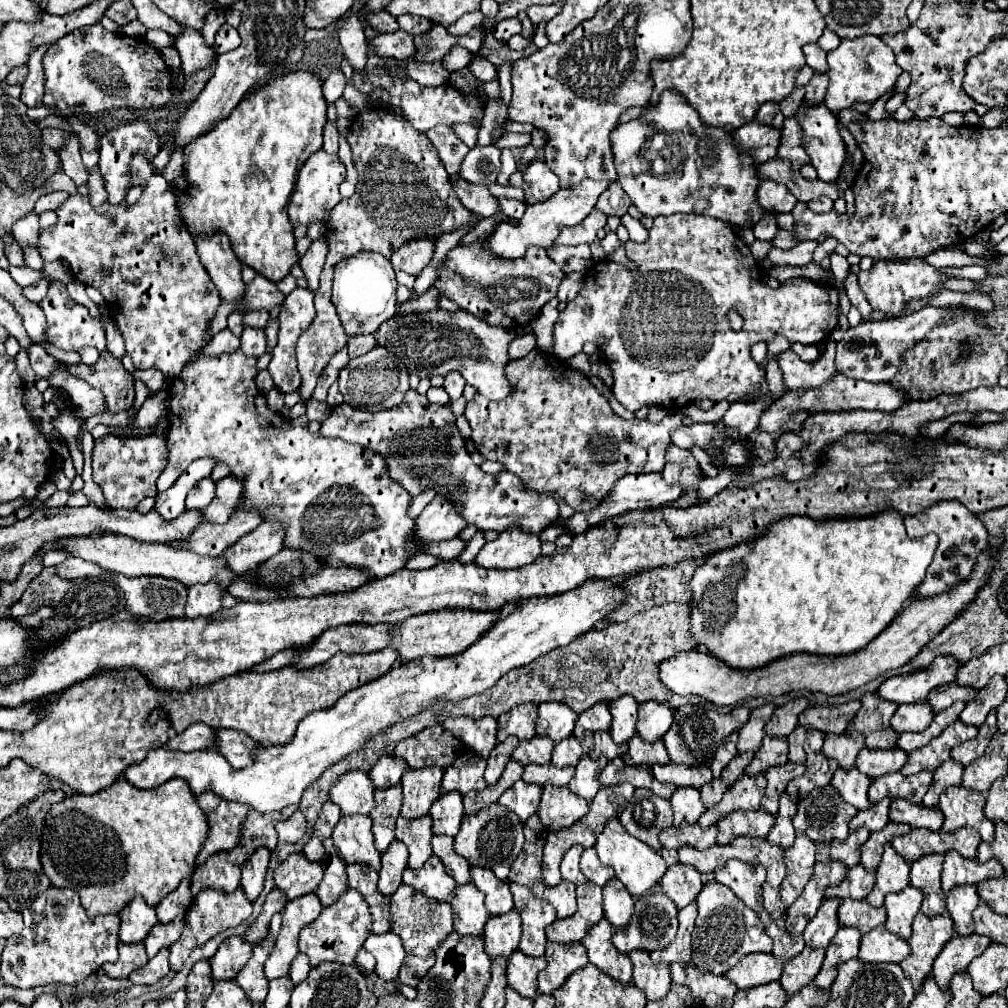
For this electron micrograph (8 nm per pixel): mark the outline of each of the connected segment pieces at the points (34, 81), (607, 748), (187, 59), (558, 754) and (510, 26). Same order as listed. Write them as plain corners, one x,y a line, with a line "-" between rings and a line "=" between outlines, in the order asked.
40,46
40,48
34,48
30,52
30,58
28,58
28,76
22,84
22,96
20,100
28,106
28,108
34,108
34,106
42,106
42,96
44,96
44,68
42,68
42,58
46,54
46,46
=
596,732
594,734
594,748
590,750
590,754
598,760
600,756
612,760
616,756
624,756
628,752
626,744
616,744
610,736
610,732
=
184,26
182,34
178,34
174,40
176,40
174,48
180,52
182,70
184,70
186,76
192,76
198,68
212,64
214,50
204,42
200,30
=
570,736
554,746
552,764
554,766
576,766
576,762
580,760
582,754
584,754
584,750
582,750
580,740
576,736
=
506,18
506,20
502,20
502,22
496,24
494,36
500,42
508,42
508,38
514,36
514,34
520,34
520,30
522,30
522,22
518,18

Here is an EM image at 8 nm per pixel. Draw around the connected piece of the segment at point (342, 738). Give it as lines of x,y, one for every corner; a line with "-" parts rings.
590,578
582,586
550,598
528,598
514,604
510,614
502,616
492,630
488,630
468,650
452,656
422,656
420,660
402,662
382,678
368,682
346,696
332,708
308,714
300,724
296,736
282,746
260,746
252,752
254,762
246,768
234,770
224,756
210,750
194,752
168,752
164,748
150,750
144,762
132,764
122,778
142,790
156,788
172,778
188,782
194,796
214,792
224,800
246,804
258,812
282,810
298,804
302,792
312,784
328,766
344,756
364,748
364,744
392,722
406,720
432,706
436,698
460,700
492,688
506,672
530,664
534,658
548,654
558,646
566,646
578,636
586,634
604,620
612,610
626,602
626,578
598,580

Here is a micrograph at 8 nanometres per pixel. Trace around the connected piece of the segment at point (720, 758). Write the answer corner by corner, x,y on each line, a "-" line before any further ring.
732,732
732,734
728,736
728,740
724,740
724,742
720,744
720,748
716,750
716,754
712,756
710,768
712,768
712,772
714,772
714,778
720,778
724,766
738,754
736,742
738,742
738,732

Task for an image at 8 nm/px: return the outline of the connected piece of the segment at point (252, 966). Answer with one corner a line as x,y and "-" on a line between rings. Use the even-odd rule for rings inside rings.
280,914
272,916
272,922
270,922
266,938
260,944
254,946
252,958
246,962
246,966
236,976
236,982
242,986
242,990
246,992
246,996
252,1002
264,1002
264,998
268,994
268,980
264,976
264,962
266,962
268,954
272,952
272,944
276,940
276,932
280,930
280,920
282,920

